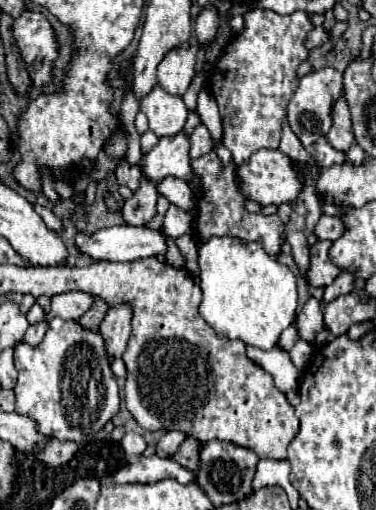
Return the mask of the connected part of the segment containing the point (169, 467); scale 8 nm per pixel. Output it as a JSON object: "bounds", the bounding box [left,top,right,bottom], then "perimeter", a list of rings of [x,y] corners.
{"bounds":[110,454,196,484],"perimeter":[[[156,454],[150,458],[142,458],[136,464],[128,464],[124,468],[120,468],[110,480],[112,480],[112,484],[132,484],[132,482],[154,484],[164,478],[174,478],[180,484],[196,482],[196,474],[192,470],[182,468],[172,458],[158,458]]]}

